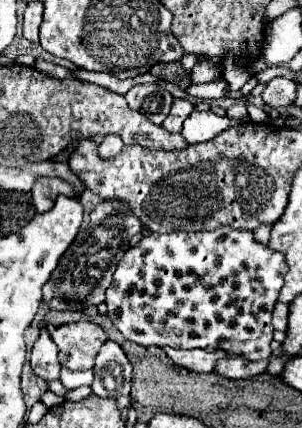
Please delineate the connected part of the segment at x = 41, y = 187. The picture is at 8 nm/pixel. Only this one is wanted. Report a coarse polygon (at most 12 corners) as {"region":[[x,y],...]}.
{"region":[[39,178],[33,186],[33,204],[43,214],[59,194],[79,198],[69,182]]}

